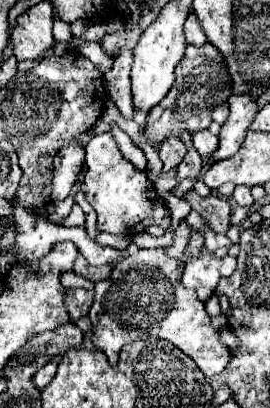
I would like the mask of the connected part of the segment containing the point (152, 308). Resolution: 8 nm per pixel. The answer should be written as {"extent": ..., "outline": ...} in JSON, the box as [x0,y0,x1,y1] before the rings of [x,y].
{"extent":[89,248,231,378],"outline":[[[163,248],[139,250],[133,258],[123,260],[115,268],[115,280],[95,284],[95,300],[89,312],[93,322],[93,344],[103,350],[109,362],[119,360],[121,346],[145,338],[157,336],[195,360],[207,378],[225,370],[231,350],[219,340],[219,332],[211,326],[211,318],[205,312],[205,302],[197,300],[193,290],[181,284],[181,260],[169,258]]]}

